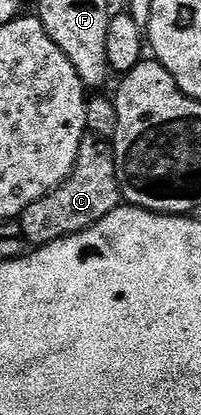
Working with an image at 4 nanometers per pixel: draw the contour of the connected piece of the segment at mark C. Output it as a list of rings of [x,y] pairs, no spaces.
[[[89,134],[79,146],[77,161],[69,177],[53,192],[39,198],[39,202],[31,202],[31,206],[23,210],[19,218],[19,236],[29,246],[50,244],[59,238],[67,238],[95,226],[95,222],[107,218],[107,214],[122,207],[122,204],[115,174],[113,145],[109,140],[101,140]]]

